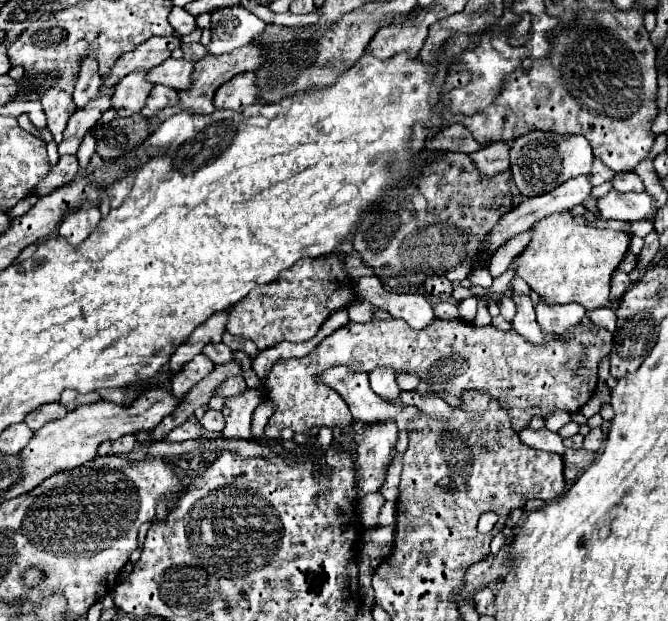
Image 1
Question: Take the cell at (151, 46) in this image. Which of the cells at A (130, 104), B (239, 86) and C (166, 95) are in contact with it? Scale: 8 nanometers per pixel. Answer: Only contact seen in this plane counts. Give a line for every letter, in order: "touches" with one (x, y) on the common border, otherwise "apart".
A: touches (130, 73)
B: apart
C: apart

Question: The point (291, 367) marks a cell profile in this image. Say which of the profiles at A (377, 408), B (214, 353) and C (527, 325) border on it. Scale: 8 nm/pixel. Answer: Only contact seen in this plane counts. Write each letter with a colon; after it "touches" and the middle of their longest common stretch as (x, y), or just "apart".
A: touches (342, 396)
B: apart
C: touches (527, 339)

